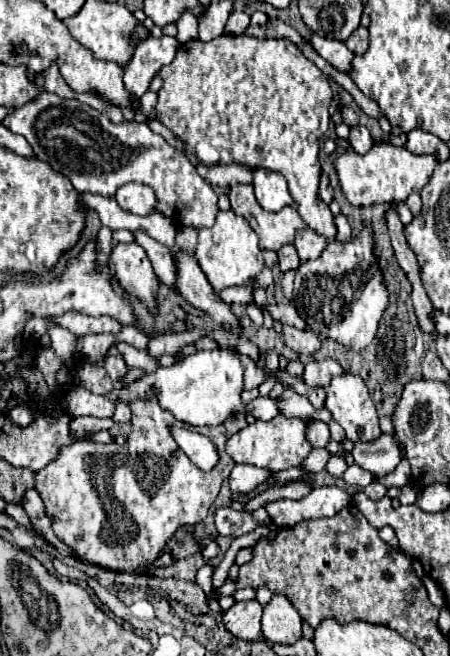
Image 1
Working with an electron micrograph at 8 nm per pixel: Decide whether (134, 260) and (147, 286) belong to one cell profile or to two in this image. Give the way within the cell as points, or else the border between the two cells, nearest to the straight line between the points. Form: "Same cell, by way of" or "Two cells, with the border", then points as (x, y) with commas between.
Same cell, by way of (137, 273)

